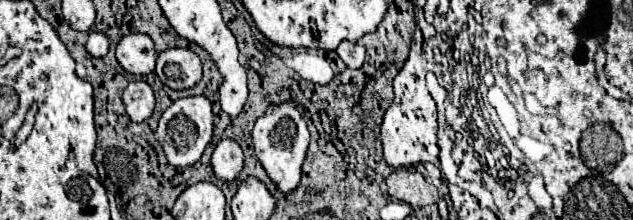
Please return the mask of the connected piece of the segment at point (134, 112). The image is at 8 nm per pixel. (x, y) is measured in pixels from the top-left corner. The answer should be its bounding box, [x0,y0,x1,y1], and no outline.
[123,80,155,122]

